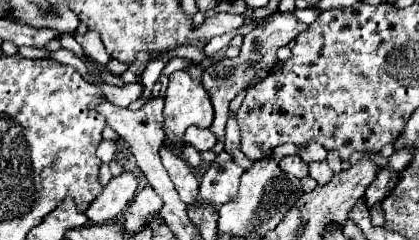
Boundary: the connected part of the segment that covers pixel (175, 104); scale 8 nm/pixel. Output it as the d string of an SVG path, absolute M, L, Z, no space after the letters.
M183 70L169 76L163 114L163 130L167 136L167 144L173 150L183 150L183 134L189 126L209 128L213 122L209 94L201 86L201 82L191 80Z

